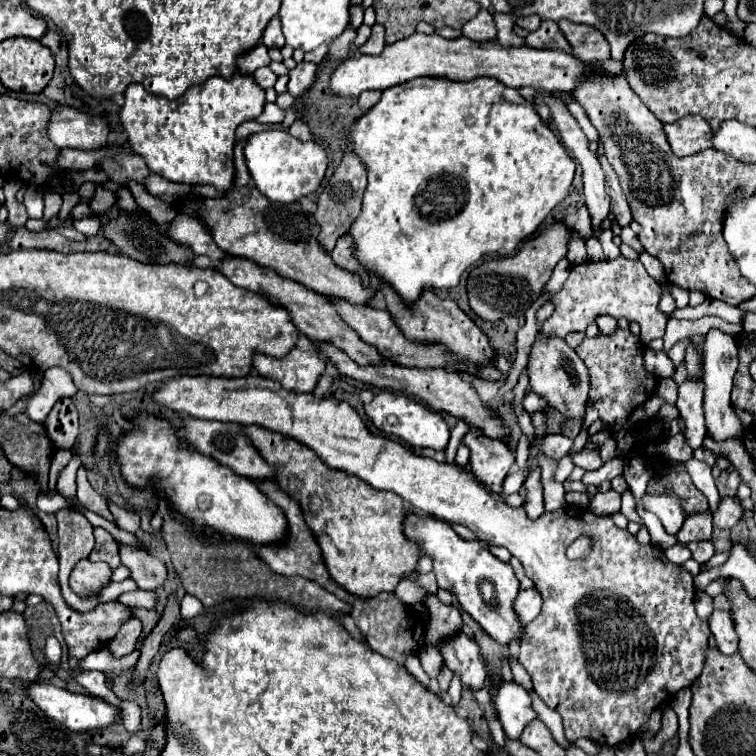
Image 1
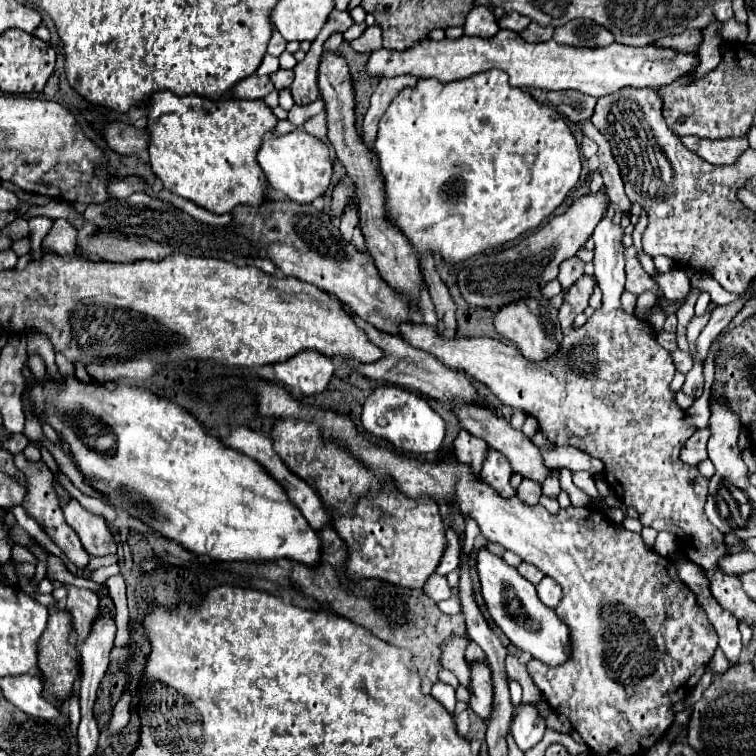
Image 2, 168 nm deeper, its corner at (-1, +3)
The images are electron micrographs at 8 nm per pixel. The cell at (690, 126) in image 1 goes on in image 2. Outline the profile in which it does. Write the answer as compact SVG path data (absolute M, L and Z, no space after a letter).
M681 136L685 148L699 154L711 164L735 164L737 158L749 148L747 138L725 138L725 140L701 140L697 136Z

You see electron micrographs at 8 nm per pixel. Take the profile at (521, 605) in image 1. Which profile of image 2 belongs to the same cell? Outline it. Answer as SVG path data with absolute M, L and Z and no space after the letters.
M547 576L537 584L537 594L539 594L541 602L547 604L549 608L555 608L563 598L561 586L553 578L547 578Z

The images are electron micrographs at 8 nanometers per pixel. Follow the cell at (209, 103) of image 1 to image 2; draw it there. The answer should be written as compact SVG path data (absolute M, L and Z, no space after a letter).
M157 92L151 96L147 110L147 130L151 134L151 168L169 192L179 194L181 198L187 198L213 214L227 214L239 204L261 206L261 202L267 200L267 180L255 156L263 136L277 126L277 118L263 104L263 100L209 100L195 94L177 96L173 92Z

